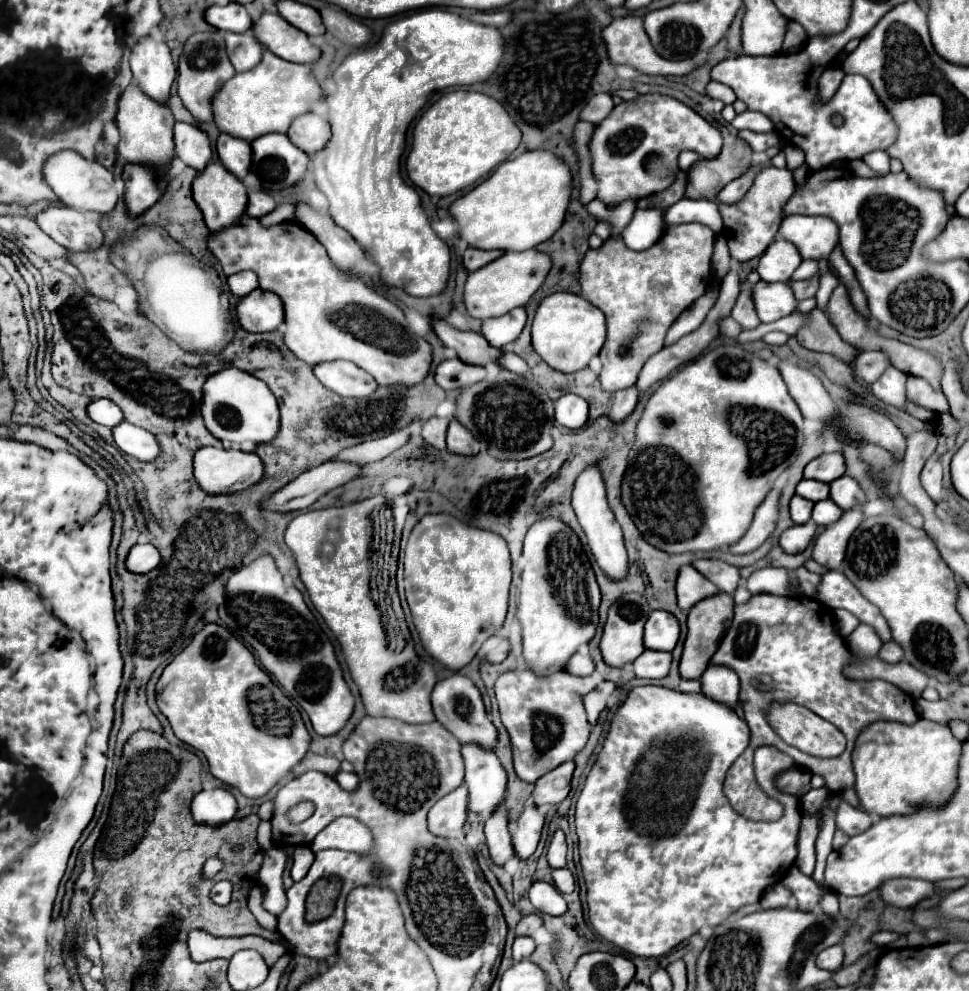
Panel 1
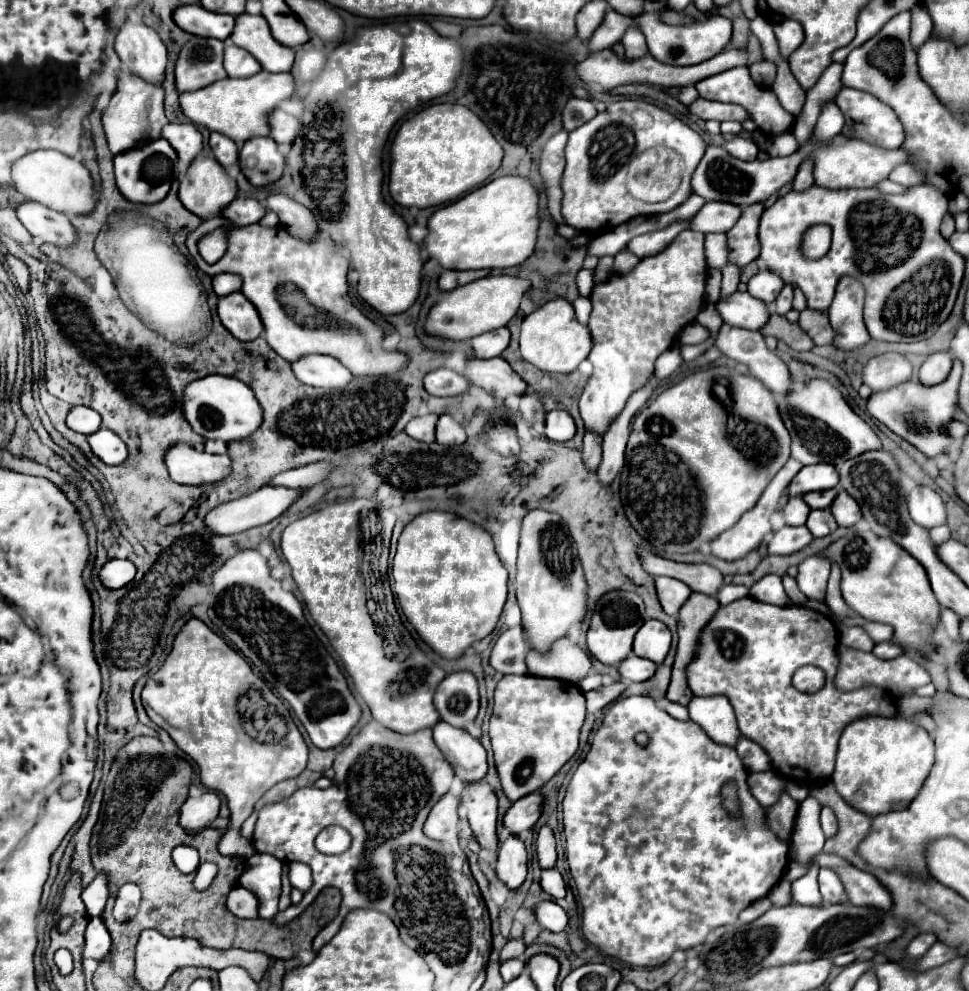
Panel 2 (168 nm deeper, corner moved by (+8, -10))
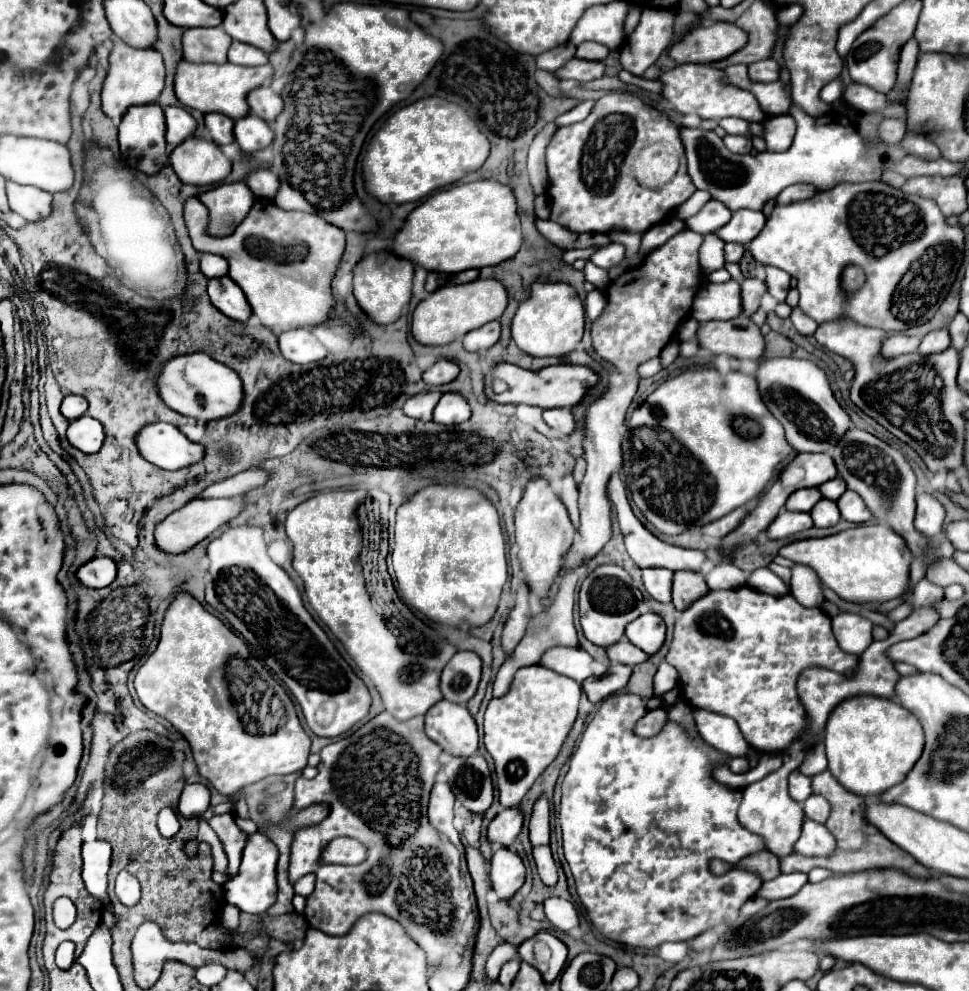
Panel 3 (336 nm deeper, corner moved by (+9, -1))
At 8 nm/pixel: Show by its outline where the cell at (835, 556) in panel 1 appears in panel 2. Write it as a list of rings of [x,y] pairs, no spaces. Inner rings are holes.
[[[812,555],[798,565],[796,583],[800,591],[806,595],[806,599],[824,601],[828,575],[830,575],[830,561],[826,561],[824,557]]]

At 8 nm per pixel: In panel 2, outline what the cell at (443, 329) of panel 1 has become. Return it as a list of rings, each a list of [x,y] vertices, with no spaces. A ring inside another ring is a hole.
[[[500,357],[488,361],[470,359],[466,365],[466,377],[472,381],[472,385],[482,387],[492,395],[498,395],[500,399],[506,399],[510,395],[520,397],[528,393],[528,385]]]

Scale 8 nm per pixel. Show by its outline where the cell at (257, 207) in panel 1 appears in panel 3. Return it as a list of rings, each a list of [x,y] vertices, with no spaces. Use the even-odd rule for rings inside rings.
[[[221,184],[209,192],[203,192],[199,200],[209,208],[209,236],[231,236],[231,230],[239,226],[255,204],[255,194],[249,192],[247,184]]]

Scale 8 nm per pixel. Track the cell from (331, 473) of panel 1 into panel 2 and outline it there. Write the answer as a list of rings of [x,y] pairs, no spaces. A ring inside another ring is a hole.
[[[260,487],[258,491],[252,491],[250,495],[244,495],[240,499],[228,501],[228,503],[220,503],[218,507],[214,507],[212,511],[208,511],[208,515],[204,517],[204,527],[208,533],[212,535],[234,535],[234,533],[242,533],[246,529],[252,527],[260,527],[270,523],[272,519],[276,519],[280,513],[284,513],[284,509],[288,509],[288,505],[292,505],[302,489],[268,489],[268,487]]]

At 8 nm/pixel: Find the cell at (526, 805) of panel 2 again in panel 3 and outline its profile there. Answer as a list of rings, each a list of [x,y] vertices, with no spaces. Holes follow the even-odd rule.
[[[503,808],[489,824],[487,838],[501,846],[511,846],[515,836],[523,826],[523,810],[521,808]]]

